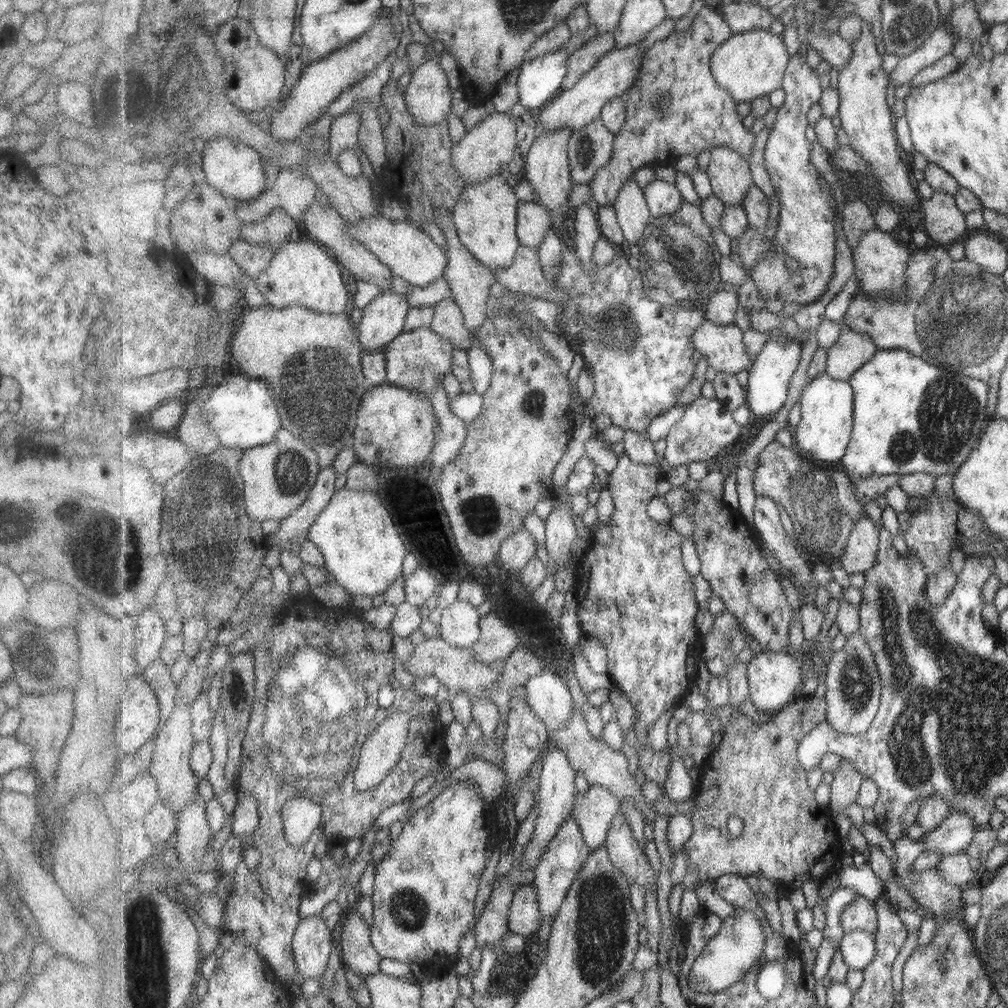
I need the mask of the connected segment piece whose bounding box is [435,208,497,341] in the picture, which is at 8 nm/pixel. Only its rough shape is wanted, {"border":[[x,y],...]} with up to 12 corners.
{"border":[[435,208],[445,235],[445,280],[476,340],[496,276],[461,241],[452,212]]}

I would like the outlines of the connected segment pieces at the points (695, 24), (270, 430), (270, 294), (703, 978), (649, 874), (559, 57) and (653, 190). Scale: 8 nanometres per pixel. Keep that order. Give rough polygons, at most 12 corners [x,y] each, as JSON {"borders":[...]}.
{"borders":[[[707,6],[647,52],[628,122],[594,181],[614,206],[635,170],[756,134],[715,80],[734,34]],[[240,373],[201,402],[221,446],[269,445],[283,428],[271,384]],[[287,241],[254,281],[264,303],[349,312],[341,264]],[[736,909],[694,963],[697,993],[737,985],[764,956],[757,915]],[[620,809],[607,834],[615,866],[657,890],[655,870]],[[567,54],[523,62],[517,85],[525,109],[541,109],[559,95]],[[671,182],[644,188],[652,216],[672,215],[685,202]]]}

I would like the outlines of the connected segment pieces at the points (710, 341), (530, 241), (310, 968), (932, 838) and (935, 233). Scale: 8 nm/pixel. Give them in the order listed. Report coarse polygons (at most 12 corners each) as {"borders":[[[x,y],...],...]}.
{"borders":[[[707,319],[695,349],[717,372],[739,374],[754,360],[745,332]],[[533,201],[518,204],[518,237],[538,249],[555,214]],[[323,916],[301,919],[293,951],[304,979],[322,977],[333,952]],[[952,810],[925,833],[925,853],[961,854],[977,833],[973,816]],[[935,191],[922,209],[926,235],[950,246],[967,232],[955,195]]]}

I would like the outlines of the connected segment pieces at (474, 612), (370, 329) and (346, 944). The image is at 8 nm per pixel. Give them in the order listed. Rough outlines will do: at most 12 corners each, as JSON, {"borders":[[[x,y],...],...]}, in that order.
{"borders":[[[457,598],[442,611],[441,637],[471,650],[479,608]],[[382,292],[357,325],[364,352],[384,350],[403,333],[405,295]],[[355,907],[341,926],[342,965],[381,971],[372,928]]]}

